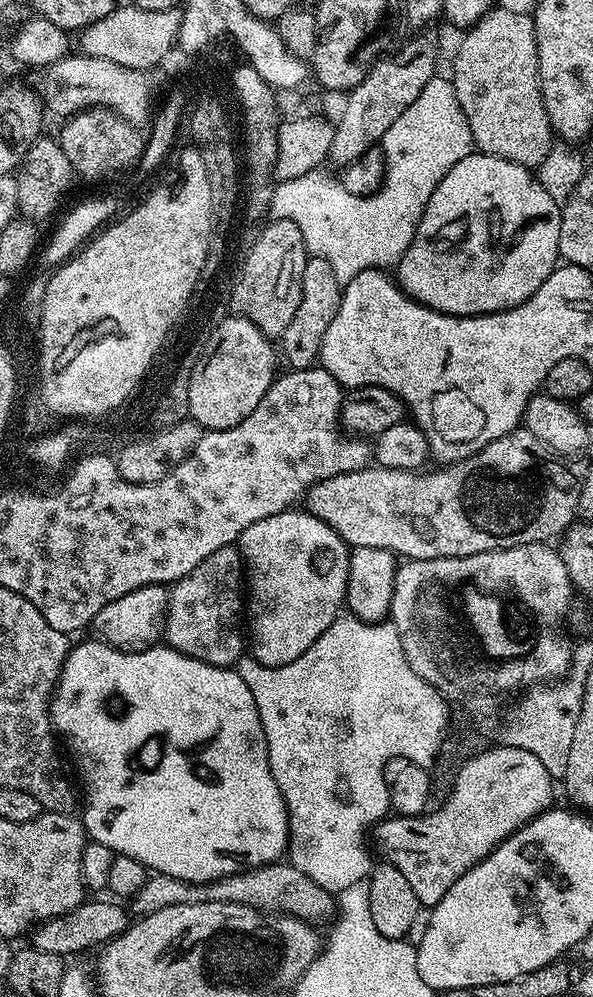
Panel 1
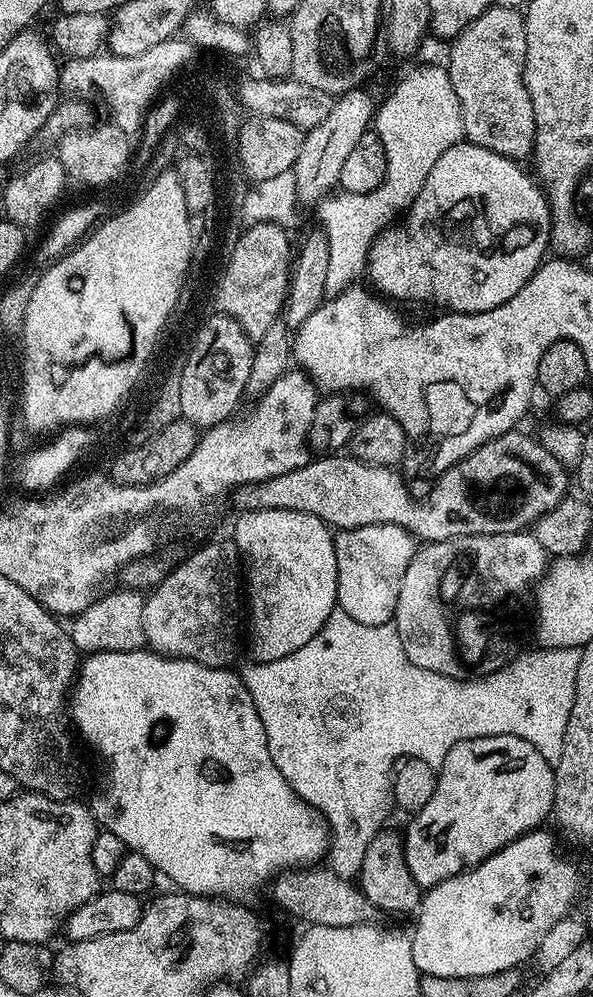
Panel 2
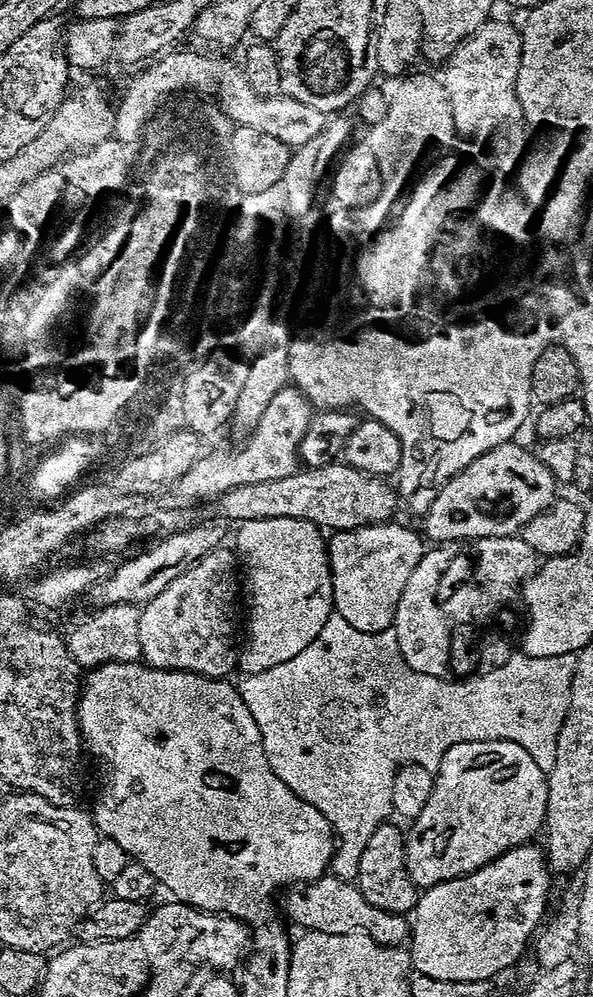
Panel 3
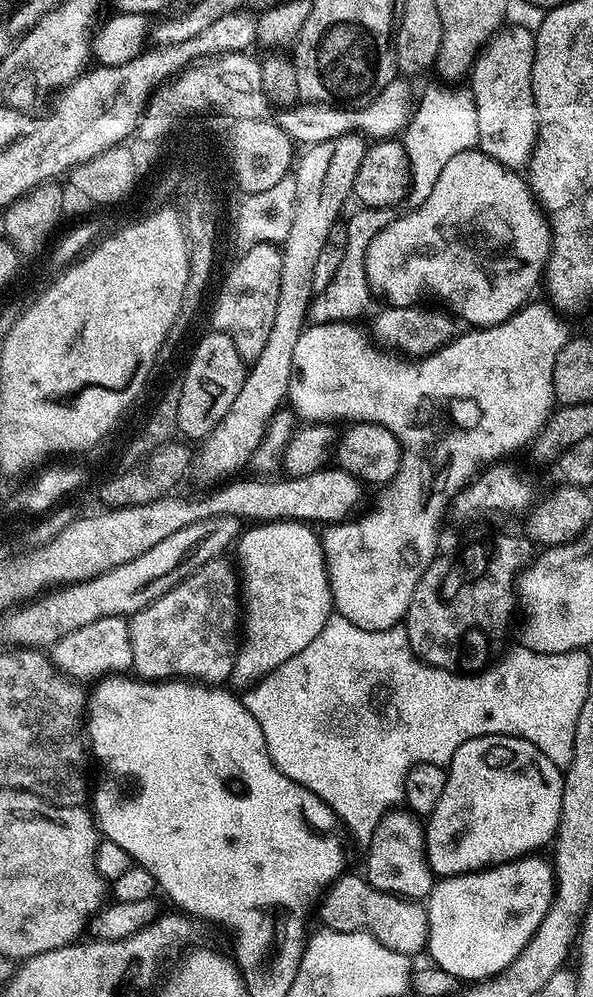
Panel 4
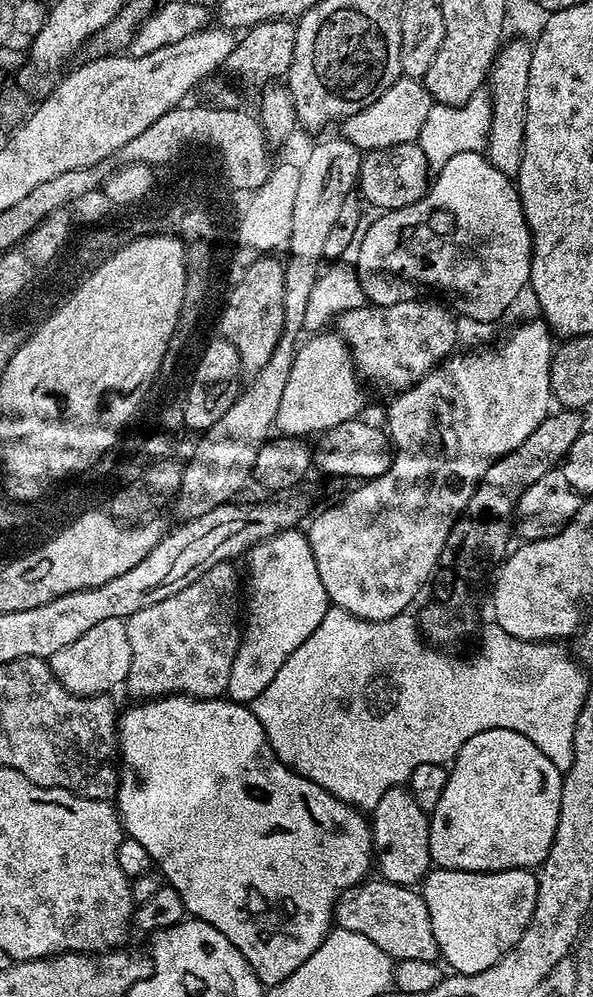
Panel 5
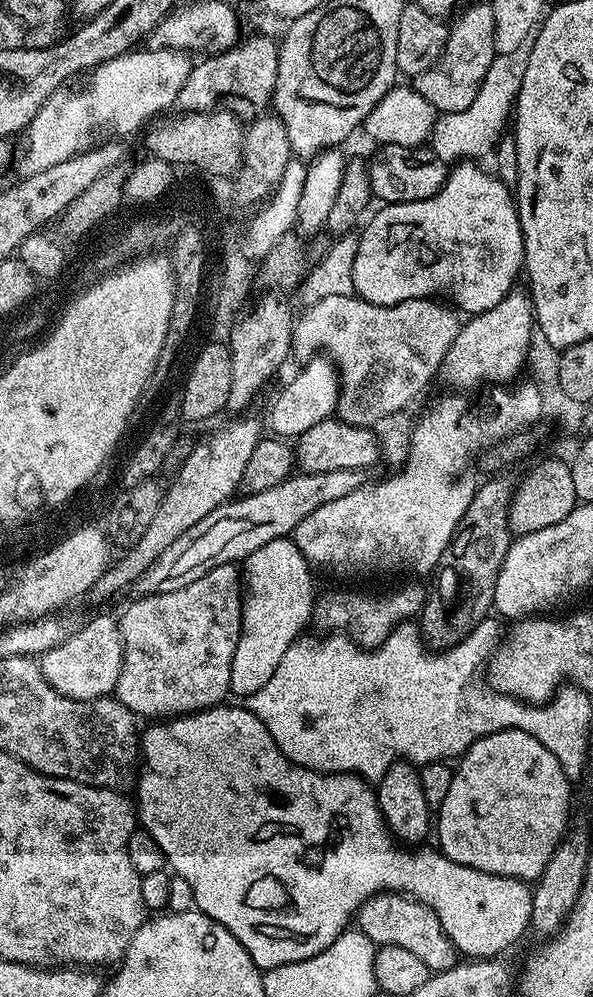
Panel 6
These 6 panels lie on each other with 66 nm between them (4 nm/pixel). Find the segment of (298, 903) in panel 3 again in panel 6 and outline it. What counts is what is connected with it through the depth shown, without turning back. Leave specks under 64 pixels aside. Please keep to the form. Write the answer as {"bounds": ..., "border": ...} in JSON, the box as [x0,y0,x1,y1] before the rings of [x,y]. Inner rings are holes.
{"bounds":[354,892,458,973],"border":[[[379,892],[361,906],[354,917],[354,924],[359,932],[366,934],[366,938],[370,938],[377,946],[393,944],[402,946],[402,950],[410,950],[410,954],[415,954],[420,961],[426,962],[429,973],[445,972],[458,962],[454,942],[446,934],[446,930],[442,930],[438,914],[434,914],[430,906],[418,902],[413,896],[399,892]]]}

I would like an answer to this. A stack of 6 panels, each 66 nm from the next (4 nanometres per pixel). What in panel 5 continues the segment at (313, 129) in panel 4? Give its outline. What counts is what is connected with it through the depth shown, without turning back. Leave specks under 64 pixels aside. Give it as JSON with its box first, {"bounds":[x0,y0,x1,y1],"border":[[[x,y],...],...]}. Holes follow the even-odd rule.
{"bounds":[338,78,433,150],"border":[[[401,78],[395,80],[374,102],[370,102],[370,106],[339,121],[338,132],[341,137],[352,143],[353,148],[361,150],[368,144],[375,148],[410,144],[419,141],[422,122],[426,122],[426,114],[430,114],[433,103],[432,95],[425,90],[419,79]]]}

